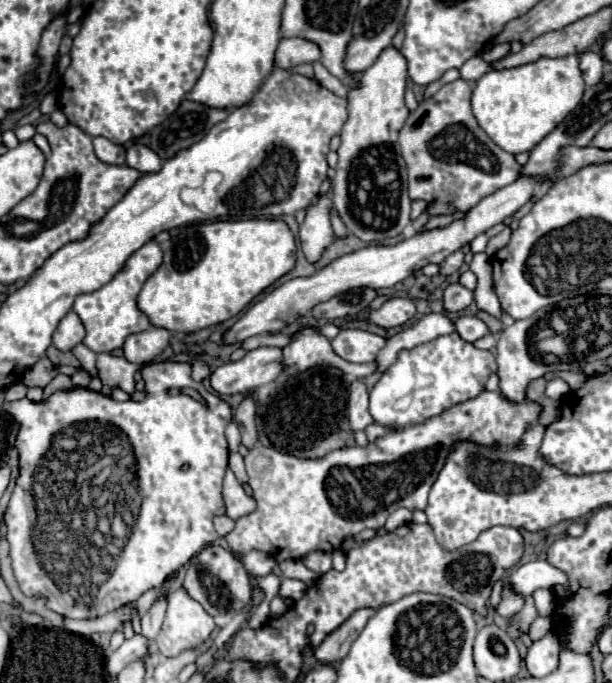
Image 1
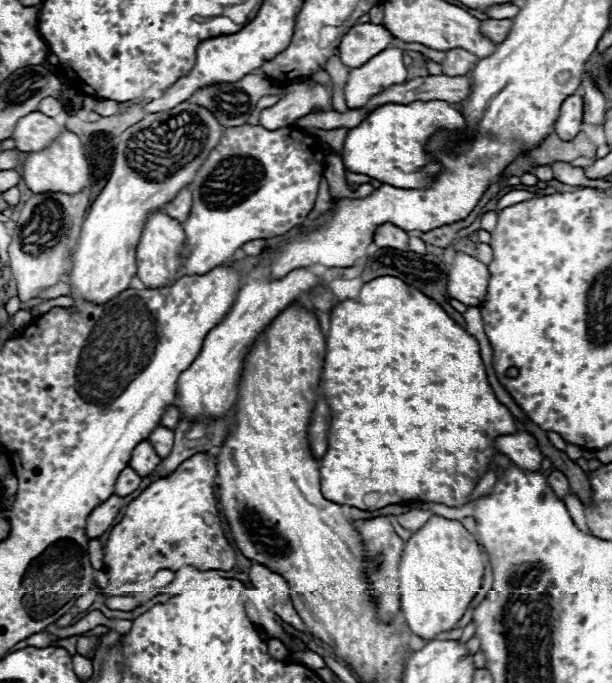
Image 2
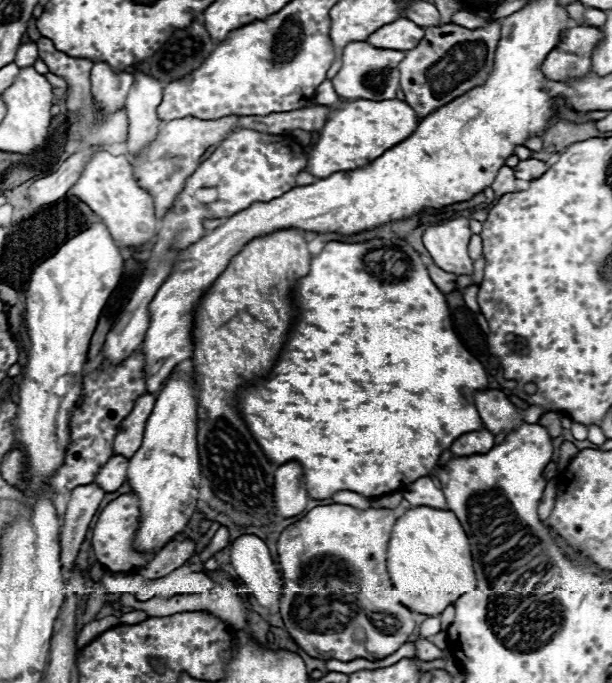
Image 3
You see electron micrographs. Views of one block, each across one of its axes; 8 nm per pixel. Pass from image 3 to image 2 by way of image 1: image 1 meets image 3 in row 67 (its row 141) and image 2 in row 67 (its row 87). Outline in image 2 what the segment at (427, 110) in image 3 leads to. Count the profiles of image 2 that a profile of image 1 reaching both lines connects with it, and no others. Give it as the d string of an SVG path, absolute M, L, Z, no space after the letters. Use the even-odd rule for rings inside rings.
M454 48L446 52L446 60L442 62L442 74L446 76L464 76L472 70L472 66L476 64L476 56L462 50L462 48Z

